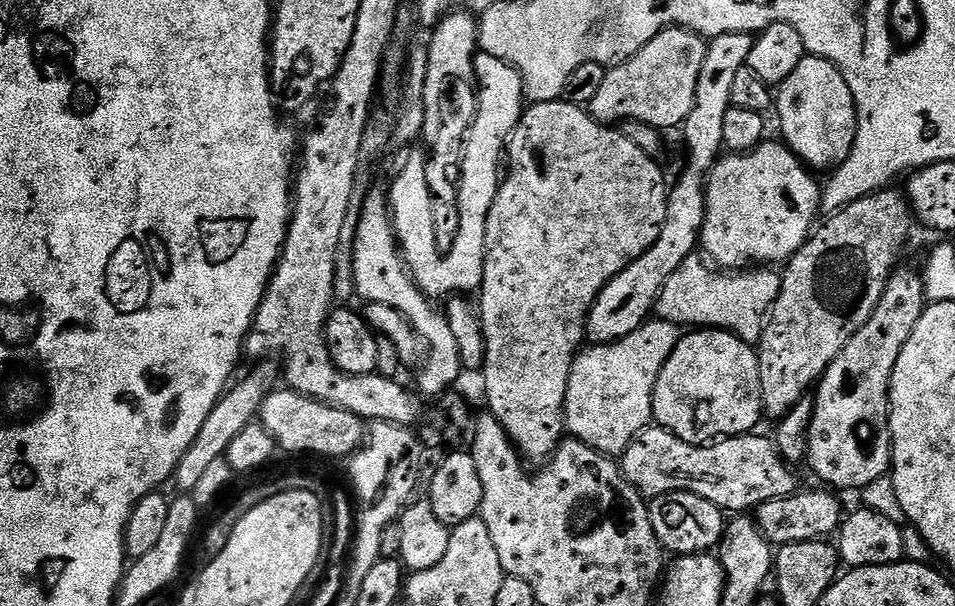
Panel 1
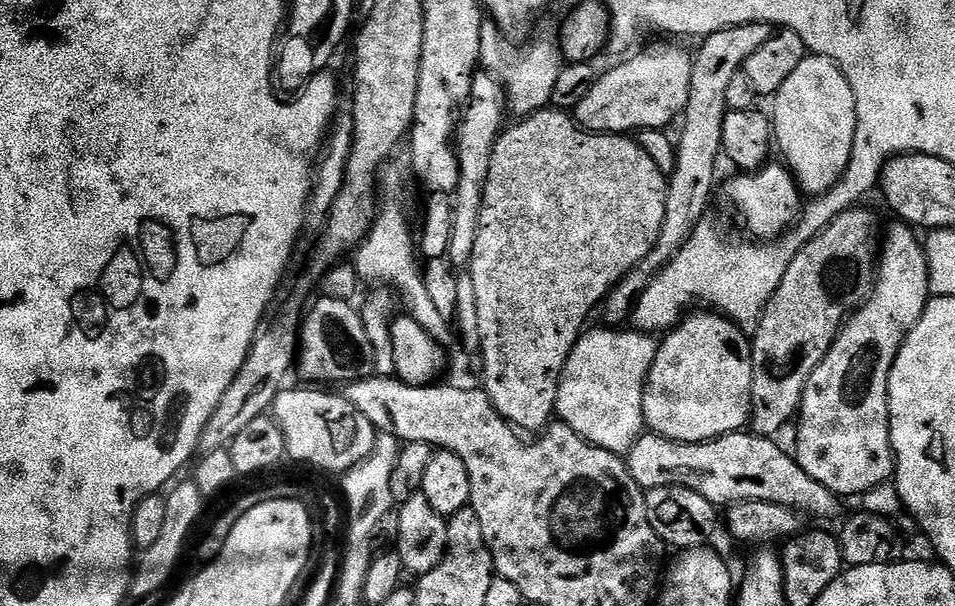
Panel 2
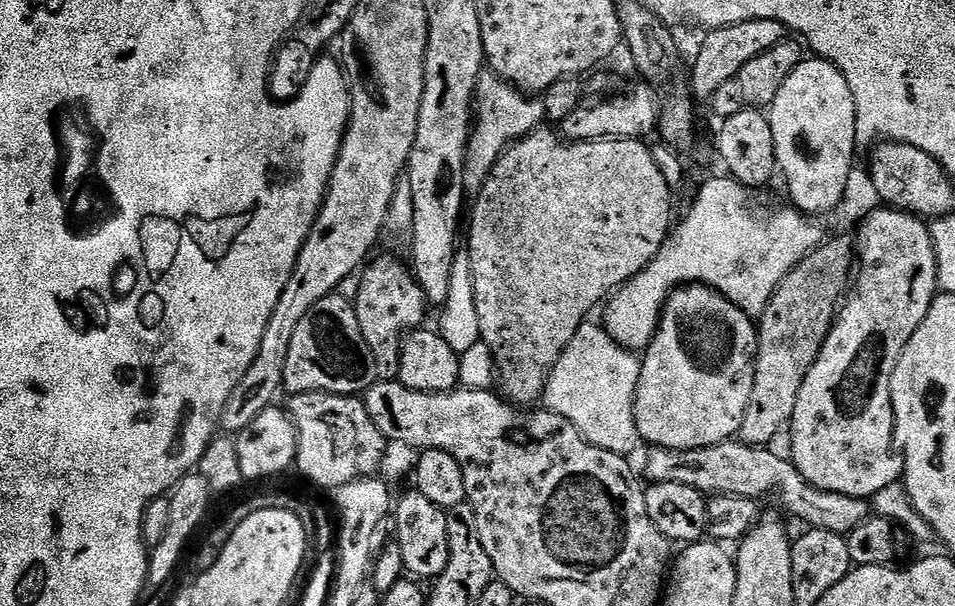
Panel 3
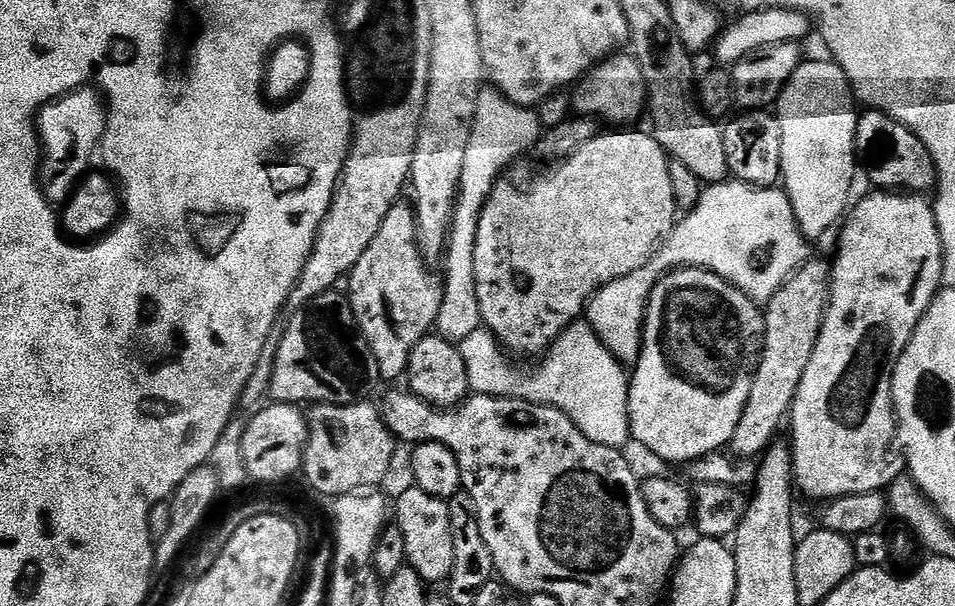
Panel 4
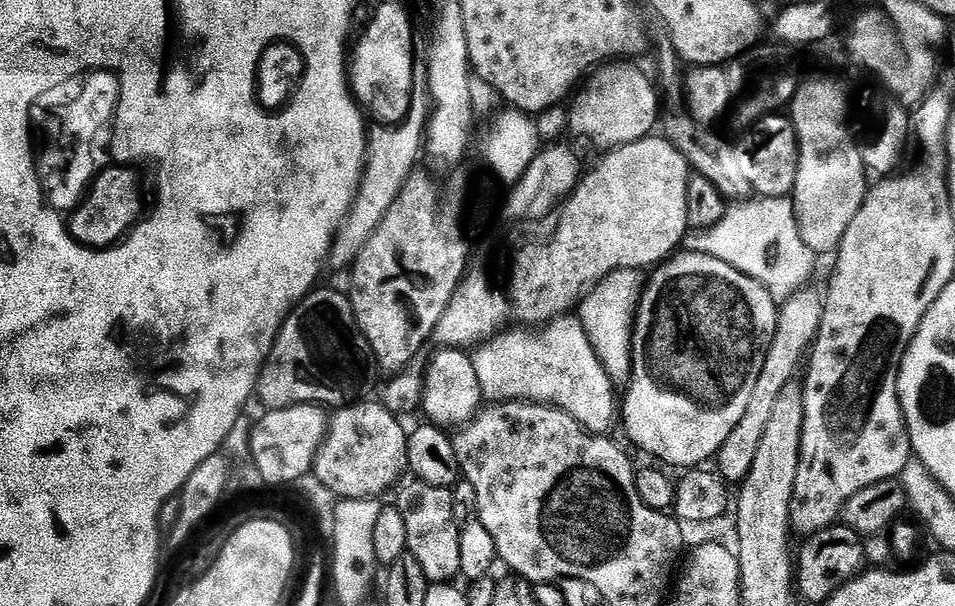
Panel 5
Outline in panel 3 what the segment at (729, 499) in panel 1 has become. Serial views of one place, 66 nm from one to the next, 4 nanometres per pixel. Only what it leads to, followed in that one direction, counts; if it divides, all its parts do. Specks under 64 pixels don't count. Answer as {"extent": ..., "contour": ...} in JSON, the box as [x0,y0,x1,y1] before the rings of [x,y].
{"extent":[644,439,870,537],"contour":[[[739,439],[723,440],[709,448],[695,448],[689,452],[652,448],[644,460],[644,472],[652,482],[682,482],[705,494],[734,494],[735,496],[777,496],[780,504],[792,516],[805,520],[808,528],[830,530],[847,537],[870,515],[867,499],[850,492],[827,492],[806,482],[791,459],[779,456],[768,446],[741,444]]]}

